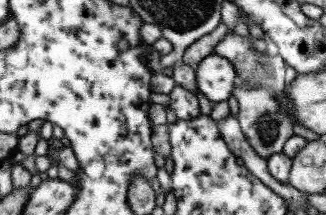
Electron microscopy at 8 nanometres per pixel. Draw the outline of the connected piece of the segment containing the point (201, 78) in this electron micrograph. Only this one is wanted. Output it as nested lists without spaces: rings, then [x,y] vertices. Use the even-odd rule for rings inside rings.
[[[212,53],[197,64],[195,80],[200,92],[215,104],[230,98],[238,76],[227,58]]]

